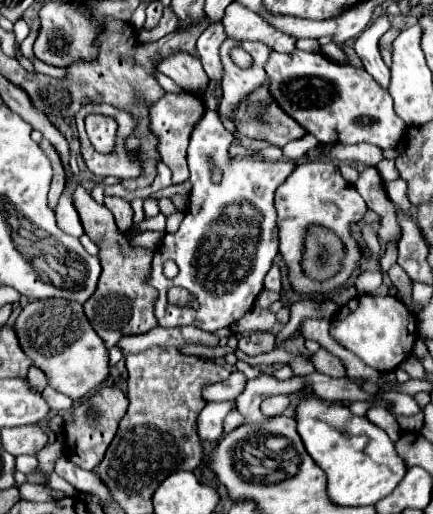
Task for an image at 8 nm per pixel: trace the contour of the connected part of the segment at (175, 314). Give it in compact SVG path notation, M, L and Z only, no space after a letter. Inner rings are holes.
M210 109L204 111L200 125L196 125L190 135L186 155L192 181L190 205L180 229L176 233L168 233L160 243L148 279L150 285L160 291L156 301L156 317L160 327L194 325L202 331L230 327L254 307L254 301L264 285L264 275L270 271L272 259L278 253L274 191L280 183L284 183L296 164L286 160L272 163L258 155L232 158L228 155L232 139L232 133ZM208 157L222 169L222 181L218 185L210 181ZM168 259L178 265L178 275L184 275L184 279L164 277L162 263ZM174 285L190 289L198 297L200 309L192 311L170 305L166 293Z

